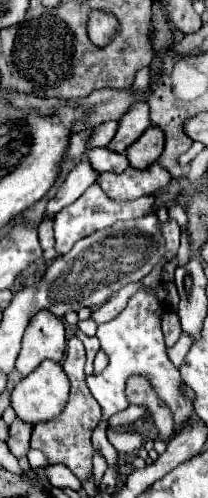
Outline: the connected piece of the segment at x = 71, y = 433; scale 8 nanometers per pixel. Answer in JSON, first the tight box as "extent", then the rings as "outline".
{"extent":[30,336,102,482],"outline":[[[72,336],[68,340],[68,350],[66,350],[66,360],[62,364],[68,380],[70,380],[70,400],[64,408],[64,412],[50,420],[50,422],[42,422],[36,424],[32,428],[32,438],[30,438],[30,448],[40,448],[48,454],[48,458],[52,460],[52,464],[66,464],[74,476],[84,482],[92,476],[92,456],[94,456],[94,448],[90,442],[92,430],[98,426],[102,412],[100,412],[100,404],[92,398],[88,386],[86,386],[86,374],[84,374],[84,362],[86,362],[86,354],[84,354],[84,346],[82,342]]]}

